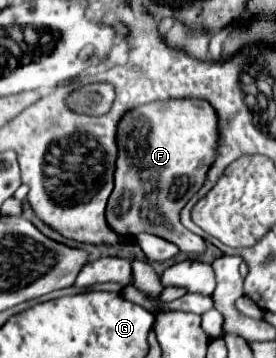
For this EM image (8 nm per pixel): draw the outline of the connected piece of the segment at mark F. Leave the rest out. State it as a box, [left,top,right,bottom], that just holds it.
[106,99,220,253]

